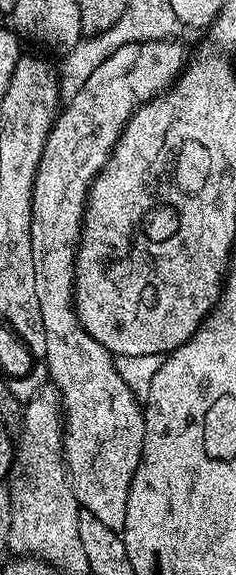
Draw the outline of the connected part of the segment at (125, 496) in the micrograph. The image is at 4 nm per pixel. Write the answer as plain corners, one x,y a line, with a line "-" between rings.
178,39
170,40
154,40
153,42
145,42
144,44
130,44
129,46
121,46
121,50
117,50
109,58
105,58
105,62
101,62
101,66
97,66
97,70
93,70
93,74
89,74
85,86
81,86
81,90
77,90
77,94
73,94
70,98
58,109
55,117
55,124
49,130
47,141
43,147
43,153
39,159
37,166
37,174
33,182
33,190
31,191
31,241
33,242
33,279
37,286
37,306
41,306
41,322
45,325
45,346
41,350
41,356
44,356
45,367
50,380
59,389
59,397
63,399
63,460
67,463
67,477
71,479
71,489
77,498
80,509
89,514
93,514
93,518
98,518
104,526
121,530
125,526
125,508
129,506
129,490
133,482
133,474
137,470
137,466
143,460
143,439
145,438
145,422
143,421
143,408
141,400
135,396
133,390
125,384
121,374
118,373
115,365
116,357
112,356
109,350
105,350
105,346
101,346
101,342
97,342
97,338
93,338
83,329
83,326
77,314
75,313
75,259
79,253
79,237
83,234
83,211
87,208
87,195
91,189
91,183
95,181
95,175
107,165
107,158
115,148
115,143
118,142
123,128
131,120
135,112
143,104
148,104
154,96
162,96
172,84
178,80
184,68
189,63
189,55
178,44

